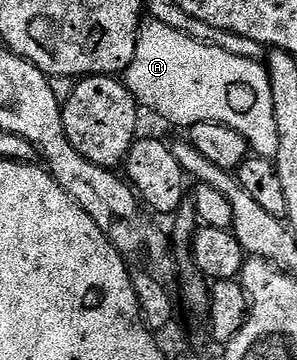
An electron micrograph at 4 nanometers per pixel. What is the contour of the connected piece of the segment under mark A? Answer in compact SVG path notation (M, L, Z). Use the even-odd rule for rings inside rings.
M148 20L148 21L145 21L145 22L144 22L144 23L143 23L143 26L142 26L142 29L141 29L141 31L140 31L140 33L139 33L139 34L137 34L137 36L136 36L136 51L135 51L135 52L134 52L134 60L133 60L133 61L132 61L132 63L131 63L131 64L129 64L129 65L128 65L128 68L127 68L127 71L126 71L126 85L127 85L127 87L128 87L128 91L129 91L129 92L130 92L130 93L131 93L131 94L132 94L132 96L133 96L133 98L135 98L135 99L136 99L136 101L137 101L137 103L139 103L139 105L140 105L140 106L141 106L141 107L144 107L144 106L149 106L149 108L150 108L150 109L152 109L152 110L153 110L153 112L154 112L154 113L156 113L156 114L161 114L161 116L162 116L162 117L164 117L164 118L165 118L165 120L166 120L166 121L168 121L168 122L177 122L177 124L178 124L178 125L180 125L180 126L181 126L181 128L187 128L187 127L189 127L189 126L193 126L193 124L194 124L194 123L195 123L195 122L221 122L221 123L222 123L222 124L226 124L226 125L227 125L227 126L229 126L229 127L230 127L230 128L234 128L234 132L238 132L238 133L239 133L239 134L241 134L241 136L242 136L242 137L243 137L243 138L245 138L245 139L246 139L246 140L247 140L247 141L248 141L248 145L249 145L249 147L250 147L250 150L251 150L251 153L252 153L252 154L253 154L253 155L255 155L255 157L258 157L258 158L270 158L270 159L275 159L275 156L276 156L276 153L277 153L277 152L278 152L278 136L277 136L277 135L276 135L276 129L275 129L275 128L274 128L274 102L273 102L273 100L272 100L272 97L271 97L271 96L270 96L270 84L269 84L269 83L268 83L268 71L267 71L267 69L265 69L265 67L264 67L264 66L263 66L263 65L261 65L261 63L260 63L260 62L259 62L259 61L256 61L256 60L253 60L253 59L250 59L250 58L243 58L243 57L242 57L242 56L240 56L240 55L232 55L232 54L231 54L231 53L230 53L230 52L228 52L228 51L226 51L226 50L220 50L220 51L219 51L219 52L216 52L216 53L214 53L214 50L213 50L213 47L212 47L212 46L210 46L210 45L205 45L205 44L204 44L204 43L203 43L203 42L200 42L200 41L199 41L199 40L198 40L198 39L194 39L194 38L192 38L192 37L191 37L191 36L189 36L189 35L188 35L188 34L183 34L183 33L182 33L182 31L178 31L178 30L175 30L175 29L174 29L174 28L172 28L172 27L167 27L167 26L166 26L166 24L164 24L164 23L160 23L160 22L156 22L156 21L153 21L153 20ZM187 90L193 90L193 92L194 92L194 93L196 93L196 102L197 102L197 104L198 104L198 105L200 105L200 106L204 106L204 105L206 105L206 104L207 104L207 102L213 102L213 106L204 106L204 107L200 107L200 106L196 106L196 107L194 107L194 108L193 108L193 110L192 110L192 111L188 111L188 110L187 110L187 108L186 108L186 107L184 107L184 93L186 93L186 92L187 92Z

